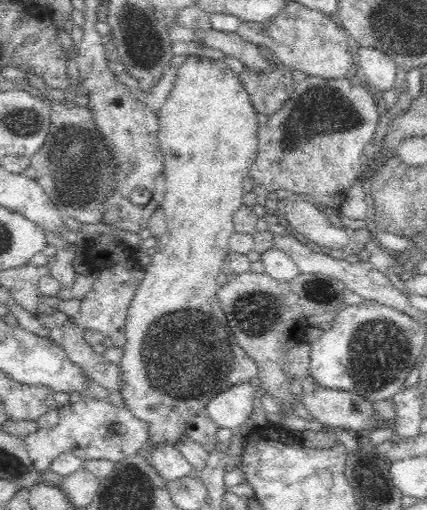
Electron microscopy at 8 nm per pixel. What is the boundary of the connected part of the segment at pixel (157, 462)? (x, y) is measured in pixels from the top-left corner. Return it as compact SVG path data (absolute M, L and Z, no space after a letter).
M158 444L152 447L147 460L155 468L155 472L167 482L180 480L194 473L175 444Z

